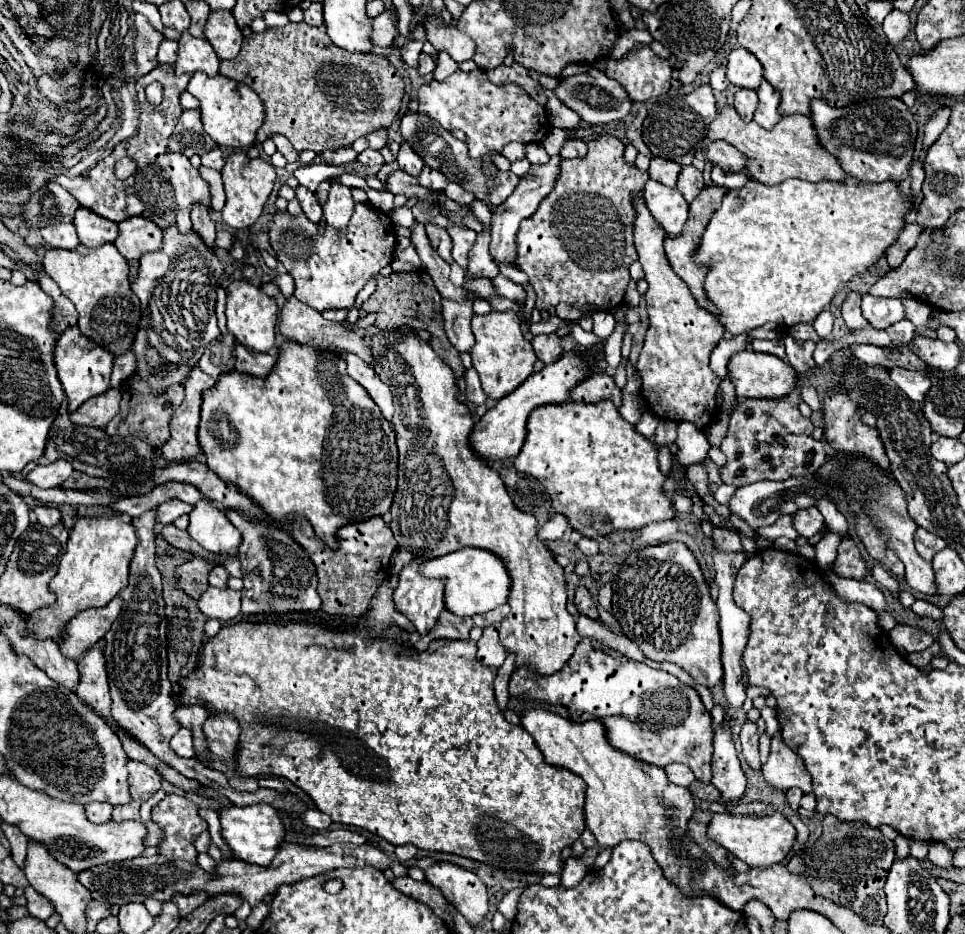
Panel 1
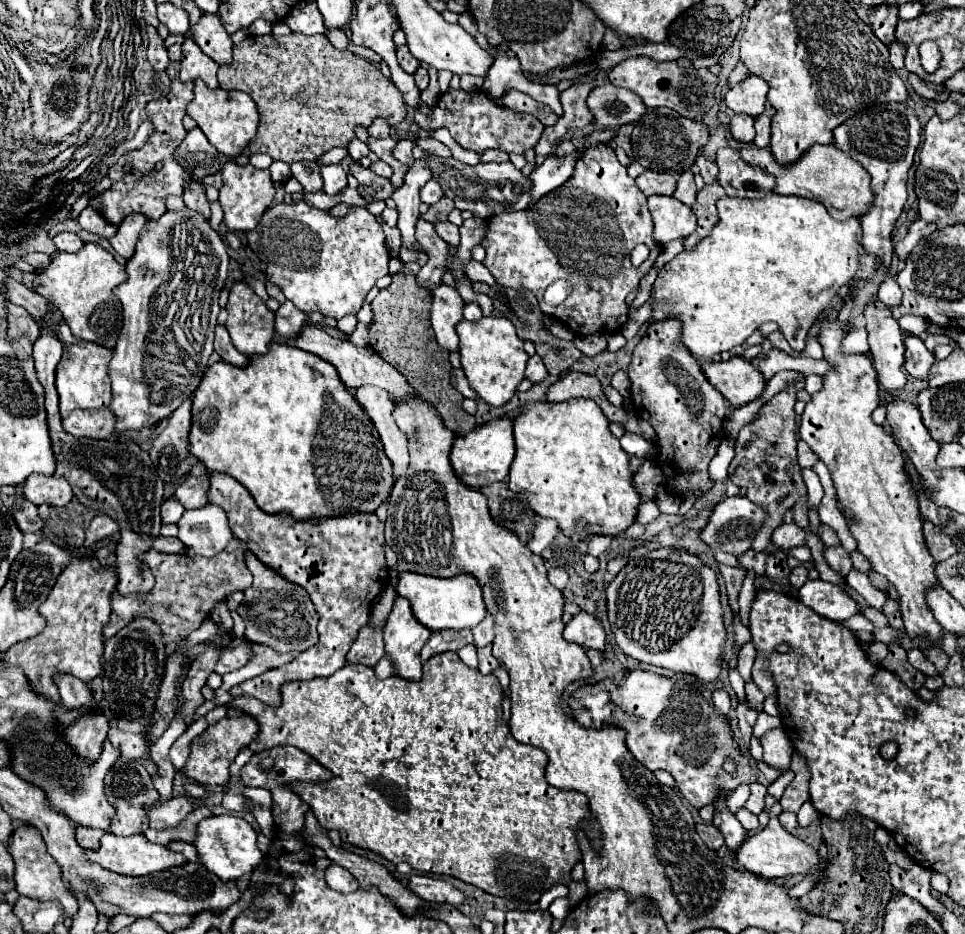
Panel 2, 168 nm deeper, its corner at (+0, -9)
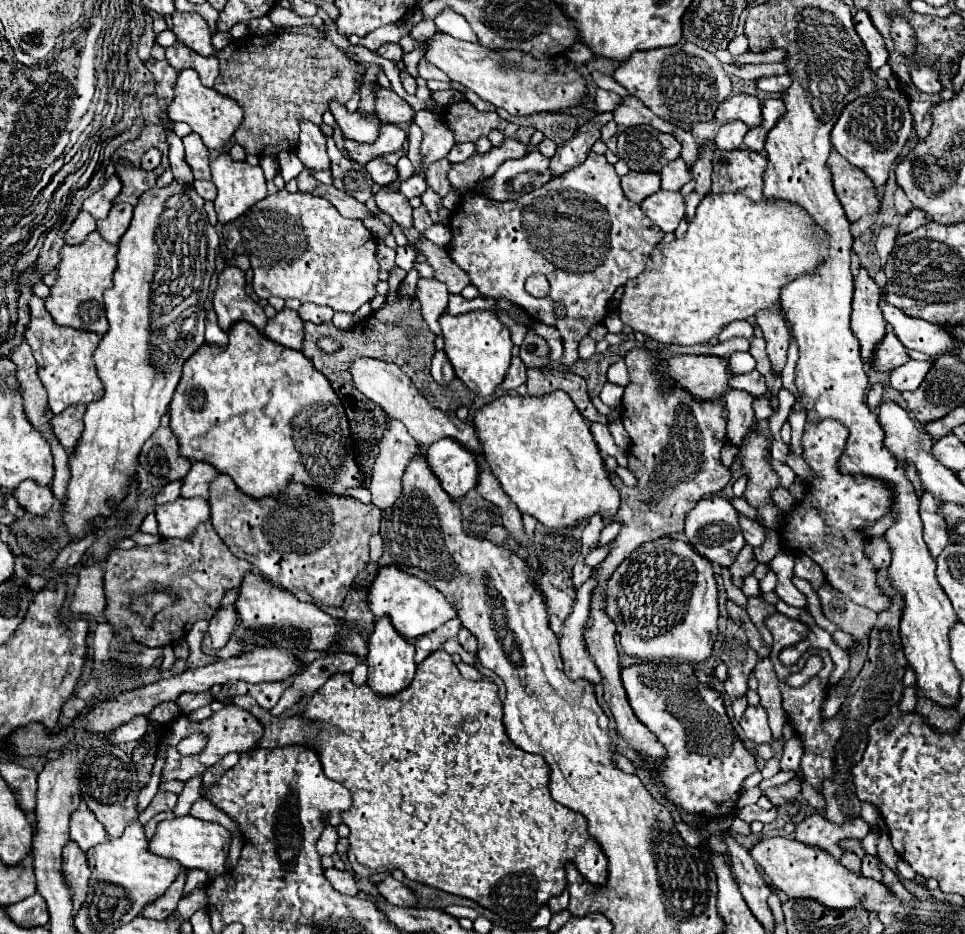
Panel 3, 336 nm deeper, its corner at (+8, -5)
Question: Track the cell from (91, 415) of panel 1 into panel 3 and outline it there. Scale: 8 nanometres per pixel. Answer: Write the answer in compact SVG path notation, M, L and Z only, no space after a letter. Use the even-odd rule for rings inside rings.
M70 405L68 409L64 409L62 413L58 413L50 419L56 439L68 451L72 451L82 437L82 431L84 431L82 417L84 417L84 413L86 413L86 405Z

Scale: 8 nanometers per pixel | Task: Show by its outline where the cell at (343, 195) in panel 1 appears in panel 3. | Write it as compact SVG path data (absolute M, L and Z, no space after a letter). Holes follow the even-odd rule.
M314 123L300 125L300 147L296 149L296 155L312 171L330 171L326 137Z

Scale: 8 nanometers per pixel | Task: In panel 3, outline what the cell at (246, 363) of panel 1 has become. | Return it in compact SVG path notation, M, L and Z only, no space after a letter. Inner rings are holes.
M214 311L206 313L206 343L218 345L218 347L226 347L228 345L228 335L218 327Z

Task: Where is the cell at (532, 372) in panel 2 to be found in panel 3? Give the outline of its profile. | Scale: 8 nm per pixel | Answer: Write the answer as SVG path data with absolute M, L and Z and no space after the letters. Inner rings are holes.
M512 357L512 365L506 373L506 379L502 383L502 389L506 391L514 391L518 389L522 383L526 383L526 365L522 363L520 357Z

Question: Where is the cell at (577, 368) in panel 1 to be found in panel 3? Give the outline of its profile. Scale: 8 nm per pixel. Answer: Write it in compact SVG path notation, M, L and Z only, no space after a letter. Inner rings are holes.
M440 439L432 443L426 451L426 459L452 499L458 499L476 487L480 475L478 457L456 439Z

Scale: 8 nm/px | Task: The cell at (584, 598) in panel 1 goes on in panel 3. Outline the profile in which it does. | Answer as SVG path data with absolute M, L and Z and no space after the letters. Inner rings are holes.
M596 570L578 589L578 599L574 603L572 613L564 619L562 637L560 637L560 655L564 661L564 671L570 679L588 679L592 683L600 681L600 671L588 653L588 645L584 641L588 623L590 623L590 598L593 587L597 584Z

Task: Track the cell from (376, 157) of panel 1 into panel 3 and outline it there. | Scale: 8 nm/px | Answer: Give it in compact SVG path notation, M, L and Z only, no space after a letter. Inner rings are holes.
M380 157L372 159L372 161L366 165L366 171L372 175L372 181L378 183L380 187L382 187L382 185L388 185L388 183L392 183L392 181L398 179L396 167L384 163Z

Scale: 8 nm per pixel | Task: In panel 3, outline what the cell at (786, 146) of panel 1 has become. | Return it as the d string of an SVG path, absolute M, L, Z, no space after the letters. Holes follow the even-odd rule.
M832 151L828 161L832 175L832 185L838 201L846 211L846 219L850 223L858 221L862 215L872 215L880 209L880 199L874 189L874 183L860 171L852 167L838 151Z

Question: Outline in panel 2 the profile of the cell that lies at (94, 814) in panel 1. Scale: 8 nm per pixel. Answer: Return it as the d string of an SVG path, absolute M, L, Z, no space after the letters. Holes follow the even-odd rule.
M78 827L76 831L76 843L86 849L86 851L96 851L100 847L100 837L104 833L100 829L90 829L90 827Z

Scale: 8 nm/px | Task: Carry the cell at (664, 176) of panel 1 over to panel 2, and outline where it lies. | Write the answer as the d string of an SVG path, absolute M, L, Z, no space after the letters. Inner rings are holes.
M644 171L640 177L636 177L636 185L646 197L650 197L650 195L672 195L676 189L676 179L668 173Z

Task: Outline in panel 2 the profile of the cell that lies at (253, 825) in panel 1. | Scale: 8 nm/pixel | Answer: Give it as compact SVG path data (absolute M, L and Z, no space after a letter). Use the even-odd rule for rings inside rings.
M212 815L208 819L202 819L196 825L196 837L192 845L196 847L202 867L224 883L238 879L244 873L252 873L264 859L264 855L256 847L256 831L236 815Z

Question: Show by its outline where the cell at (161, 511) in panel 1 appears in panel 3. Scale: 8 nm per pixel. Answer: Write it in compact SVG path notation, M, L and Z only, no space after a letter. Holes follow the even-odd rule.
M174 481L174 483L168 483L158 495L156 495L156 505L166 505L166 503L172 503L180 497L180 481Z

